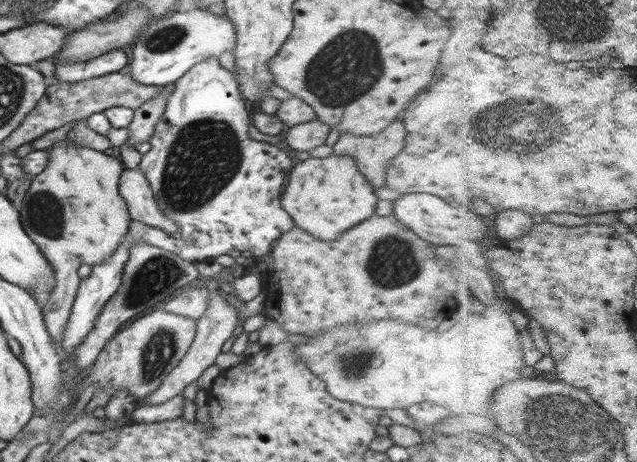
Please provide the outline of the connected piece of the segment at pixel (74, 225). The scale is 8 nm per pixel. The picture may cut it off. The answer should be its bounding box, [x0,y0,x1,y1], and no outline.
[18,141,131,360]

